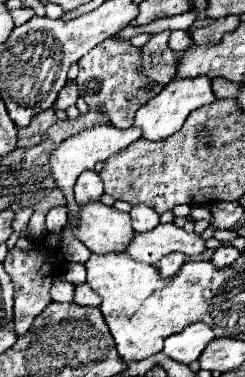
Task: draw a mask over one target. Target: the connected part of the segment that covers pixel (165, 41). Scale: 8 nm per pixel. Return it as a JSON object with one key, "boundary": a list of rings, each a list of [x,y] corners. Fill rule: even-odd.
{"boundary":[[[169,29],[155,33],[141,47],[141,71],[159,85],[167,85],[173,77],[175,51],[169,47],[169,35]]]}

